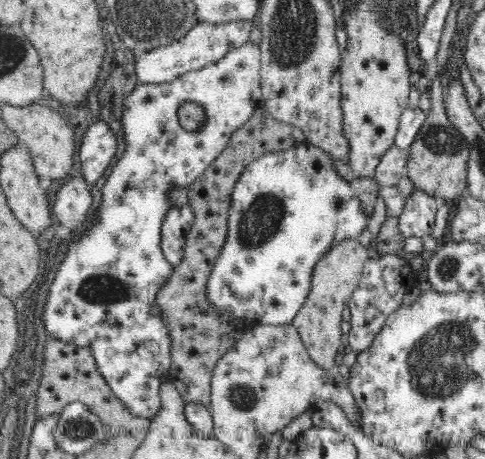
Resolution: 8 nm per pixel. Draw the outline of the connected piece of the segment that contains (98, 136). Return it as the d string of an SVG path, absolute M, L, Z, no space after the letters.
M94 122L89 126L80 142L78 158L82 165L82 176L86 183L94 184L110 166L116 156L118 140L106 122Z

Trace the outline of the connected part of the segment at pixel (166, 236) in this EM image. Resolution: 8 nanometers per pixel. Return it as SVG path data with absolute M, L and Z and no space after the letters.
M190 205L181 208L172 208L166 212L162 222L162 234L159 239L159 248L162 249L164 258L170 264L176 265L183 256L183 244L186 242L187 232L191 228L193 214Z

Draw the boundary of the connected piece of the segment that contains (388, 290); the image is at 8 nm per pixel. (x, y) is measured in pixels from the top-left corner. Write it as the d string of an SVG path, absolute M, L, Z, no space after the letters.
M371 255L365 262L358 288L347 304L351 312L348 338L352 351L356 353L365 351L384 326L388 315L402 305L402 297L406 290L404 286L406 267L407 258L396 255Z

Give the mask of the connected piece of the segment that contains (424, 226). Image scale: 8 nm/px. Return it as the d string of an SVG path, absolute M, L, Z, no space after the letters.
M415 189L413 194L406 199L403 212L397 218L397 225L403 238L428 237L434 226L438 204L439 201L434 197L423 190Z

